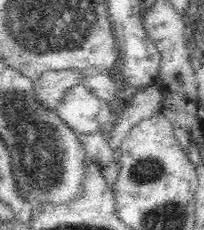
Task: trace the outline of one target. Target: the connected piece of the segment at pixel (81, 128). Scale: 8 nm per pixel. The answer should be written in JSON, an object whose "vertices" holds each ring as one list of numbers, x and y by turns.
{"vertices":[[84,84,70,87,56,106,59,117,80,137,101,130,99,112,102,100]]}

